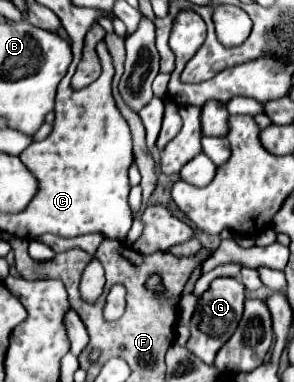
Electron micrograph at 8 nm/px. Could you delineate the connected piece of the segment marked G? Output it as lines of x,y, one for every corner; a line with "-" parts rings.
216,278
210,288
200,296
198,308
190,320
190,340
186,348
194,352
198,358
202,358
206,364
212,364
216,358
216,350
228,342
228,338
234,334
244,310
244,284
240,284
236,278

